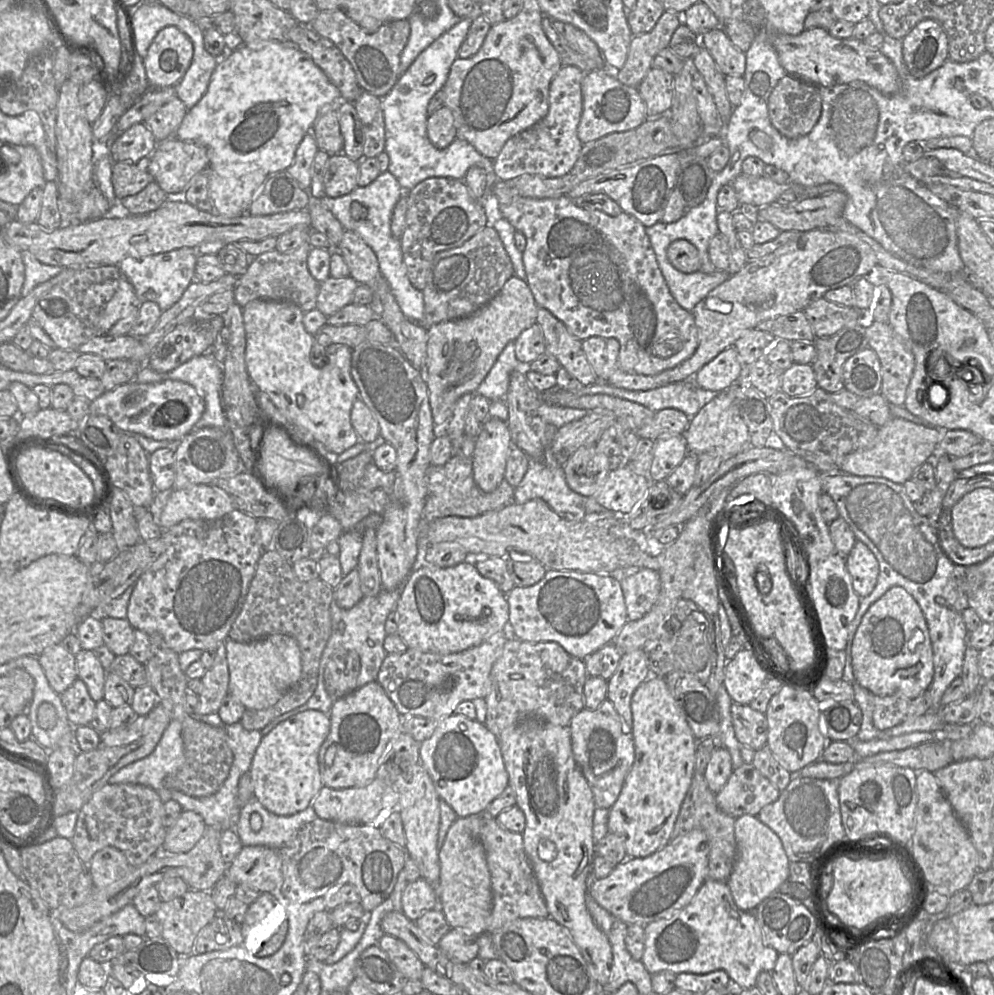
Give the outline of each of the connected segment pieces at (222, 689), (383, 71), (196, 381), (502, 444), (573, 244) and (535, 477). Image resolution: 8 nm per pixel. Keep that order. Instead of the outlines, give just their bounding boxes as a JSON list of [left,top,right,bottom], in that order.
[[197,644,229,715],[309,9,410,98],[134,347,226,431],[471,418,512,492],[491,181,699,375],[515,444,607,513]]

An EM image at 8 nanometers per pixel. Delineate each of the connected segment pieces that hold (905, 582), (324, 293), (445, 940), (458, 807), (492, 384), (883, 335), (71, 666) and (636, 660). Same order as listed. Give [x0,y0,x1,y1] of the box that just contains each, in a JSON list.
[[821,474,972,741],[316,276,358,316],[437,928,478,964],[420,714,509,817],[474,342,526,403],[867,321,914,406],[38,644,78,695],[607,649,649,733]]

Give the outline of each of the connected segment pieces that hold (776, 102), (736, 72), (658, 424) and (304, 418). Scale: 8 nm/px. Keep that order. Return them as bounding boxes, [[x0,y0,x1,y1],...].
[[768,75,821,138],[700,27,746,77],[633,409,690,441],[242,300,359,455]]

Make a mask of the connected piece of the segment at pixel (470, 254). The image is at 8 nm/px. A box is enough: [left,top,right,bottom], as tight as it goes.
[419,226,513,327]

